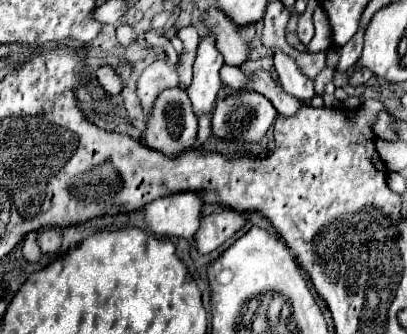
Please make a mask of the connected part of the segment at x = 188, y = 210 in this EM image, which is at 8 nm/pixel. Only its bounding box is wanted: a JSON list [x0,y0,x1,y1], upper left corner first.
[143,193,203,241]

